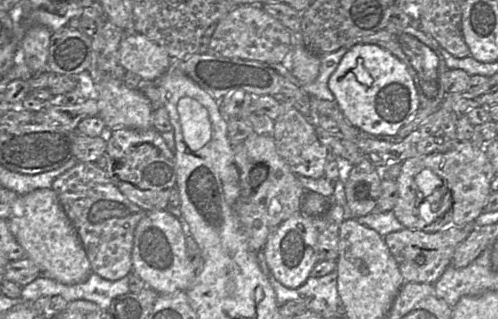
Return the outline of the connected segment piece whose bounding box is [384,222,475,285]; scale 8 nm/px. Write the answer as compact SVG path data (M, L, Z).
M475 222L463 226L449 226L437 232L404 228L384 237L391 254L398 263L405 282L434 285L450 265L456 247L474 230Z

